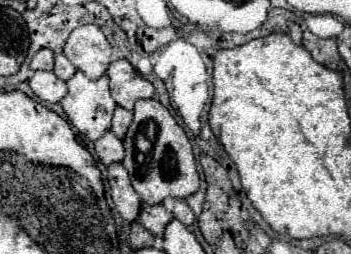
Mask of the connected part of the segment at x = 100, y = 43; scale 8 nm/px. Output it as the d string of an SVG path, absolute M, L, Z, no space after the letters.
M97 25L77 27L69 35L63 53L89 79L99 79L111 63L111 45Z

